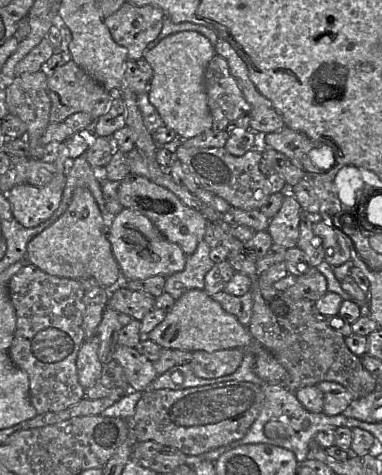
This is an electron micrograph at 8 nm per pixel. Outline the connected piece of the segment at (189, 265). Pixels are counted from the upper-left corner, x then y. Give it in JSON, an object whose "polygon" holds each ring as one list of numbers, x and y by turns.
{"polygon":[[203,238,194,253,186,257,185,268,166,277,165,292,175,300,191,289,204,290,205,276,215,265,209,253,211,247]]}

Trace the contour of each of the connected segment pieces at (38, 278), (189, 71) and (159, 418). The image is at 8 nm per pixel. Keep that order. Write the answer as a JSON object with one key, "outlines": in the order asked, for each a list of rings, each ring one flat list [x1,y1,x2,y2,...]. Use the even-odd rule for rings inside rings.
{"outlines":[[[26,261,11,277,8,291,16,313,9,356,29,377,30,401,37,414,59,412,86,398,76,368,78,351,85,340,81,283,50,275]],[[197,31,171,34,144,54,154,71,148,87,149,101,160,114,164,125,173,129,182,139,212,129,213,118,207,103,205,70,215,54,209,39]],[[225,381,182,390,144,391,130,420,138,442,153,441,193,456,243,438,258,417,265,395,262,385]]]}

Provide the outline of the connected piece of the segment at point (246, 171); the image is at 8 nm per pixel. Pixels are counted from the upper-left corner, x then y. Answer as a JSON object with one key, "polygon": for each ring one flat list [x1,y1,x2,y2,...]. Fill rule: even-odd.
{"polygon":[[180,145,175,154,193,174,200,188,211,191,223,198,233,208,259,210,272,194,268,179,259,167,262,154,256,148,242,156,235,156,229,153,225,147,190,148]]}

